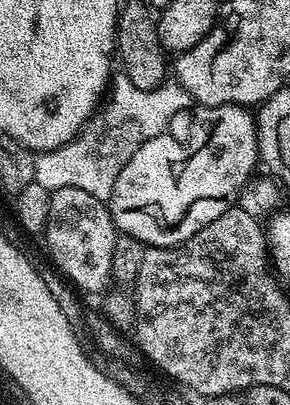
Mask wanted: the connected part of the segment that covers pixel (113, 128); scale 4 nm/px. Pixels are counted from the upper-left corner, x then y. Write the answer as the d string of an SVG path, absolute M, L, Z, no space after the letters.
M116 76L110 82L101 108L83 124L79 134L69 143L36 156L35 181L50 190L81 187L81 191L89 191L89 195L110 202L113 183L121 175L121 167L129 163L133 151L144 141L168 132L167 124L175 113L192 105L190 95L178 83L164 83L156 89L141 91L127 77Z

